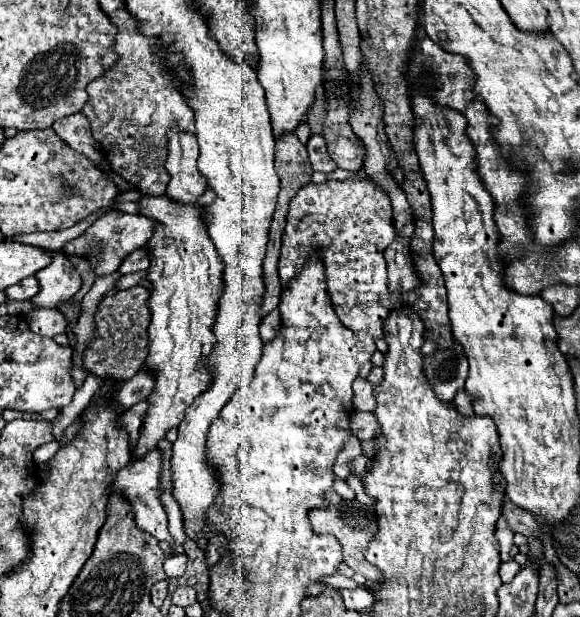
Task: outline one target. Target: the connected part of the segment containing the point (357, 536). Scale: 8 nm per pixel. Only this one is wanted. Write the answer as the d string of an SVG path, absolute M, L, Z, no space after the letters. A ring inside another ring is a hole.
M351 500L351 502L341 502L339 506L329 506L329 508L315 508L309 514L311 524L315 534L333 534L341 546L343 546L343 558L345 562L359 574L363 574L369 582L379 584L383 582L383 574L379 572L379 568L375 568L367 558L365 558L365 550L369 546L369 542L375 538L379 526L377 526L377 516L373 508L365 508L361 502Z

